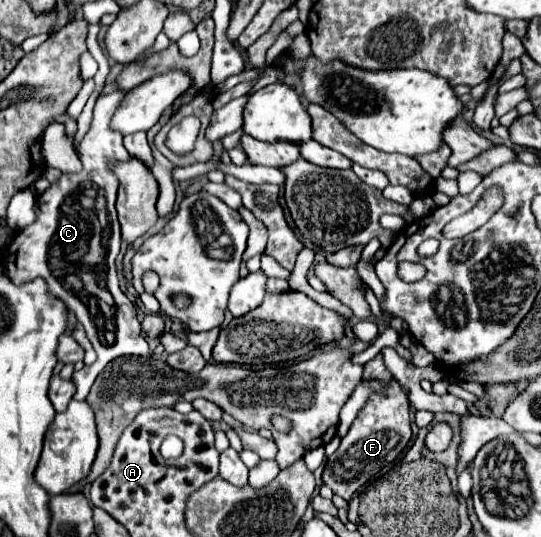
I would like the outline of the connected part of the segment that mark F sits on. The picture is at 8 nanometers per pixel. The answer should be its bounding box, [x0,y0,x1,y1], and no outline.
[322,354,412,500]

